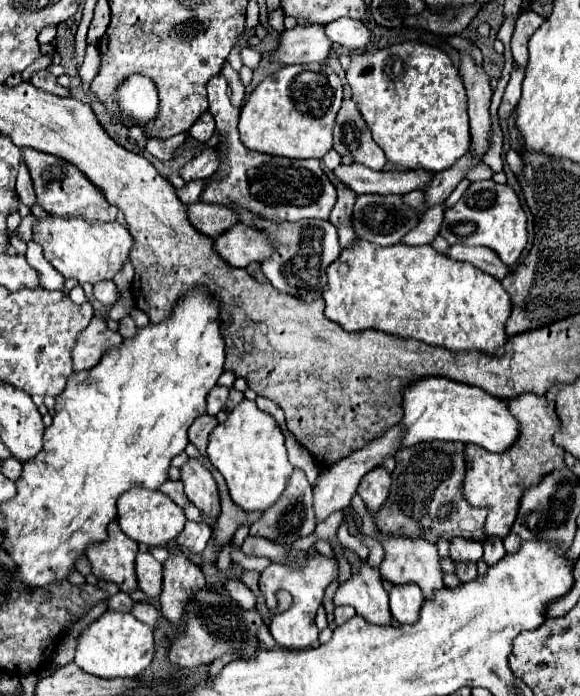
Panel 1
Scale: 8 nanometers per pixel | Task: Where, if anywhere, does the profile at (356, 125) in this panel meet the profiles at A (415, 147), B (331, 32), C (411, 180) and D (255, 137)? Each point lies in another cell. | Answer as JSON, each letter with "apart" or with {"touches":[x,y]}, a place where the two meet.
{"A":{"touches":[369,128]},"B":"apart","C":{"touches":[368,166]},"D":{"touches":[334,123]}}

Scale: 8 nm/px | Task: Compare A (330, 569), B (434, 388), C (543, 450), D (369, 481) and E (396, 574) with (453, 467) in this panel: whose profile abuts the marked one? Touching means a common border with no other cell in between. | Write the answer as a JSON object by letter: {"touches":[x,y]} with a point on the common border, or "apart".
{"A":"apart","B":{"touches":[432,440]},"C":{"touches":[465,495]},"D":{"touches":[387,497]},"E":{"touches":[408,537]}}

